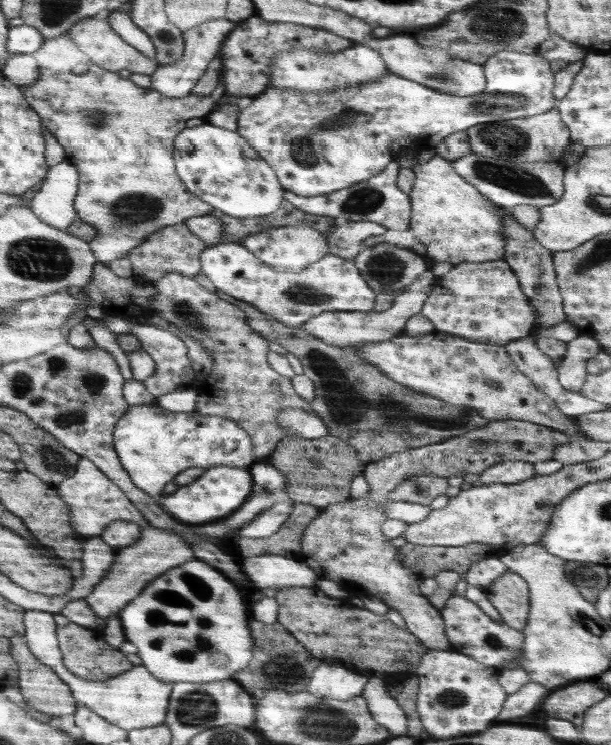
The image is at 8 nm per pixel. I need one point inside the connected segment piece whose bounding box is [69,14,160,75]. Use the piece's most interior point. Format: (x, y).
(93, 35)

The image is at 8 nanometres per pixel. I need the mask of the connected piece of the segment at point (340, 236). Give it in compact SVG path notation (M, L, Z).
M339 220L327 238L327 254L353 261L361 252L363 241L370 237L383 236L386 232L384 226L374 222Z

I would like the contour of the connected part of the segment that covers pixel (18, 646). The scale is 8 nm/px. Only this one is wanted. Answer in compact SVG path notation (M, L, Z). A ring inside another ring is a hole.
M24 635L22 636L12 636L9 637L10 643L10 654L14 657L14 660L17 662L18 668L18 688L21 689L21 693L24 696L26 701L26 707L29 710L41 711L42 714L47 714L51 716L63 716L63 715L74 715L78 708L78 703L71 696L71 690L68 688L68 685L65 682L62 682L62 679L50 668L50 666L46 666L46 664L42 663L28 648L27 640Z

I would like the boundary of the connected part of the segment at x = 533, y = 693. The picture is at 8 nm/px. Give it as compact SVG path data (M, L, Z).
M528 681L518 692L508 694L503 710L497 717L498 720L512 720L512 718L520 718L520 716L528 714L538 702L542 702L542 698L546 694L548 694L548 690L542 684Z

